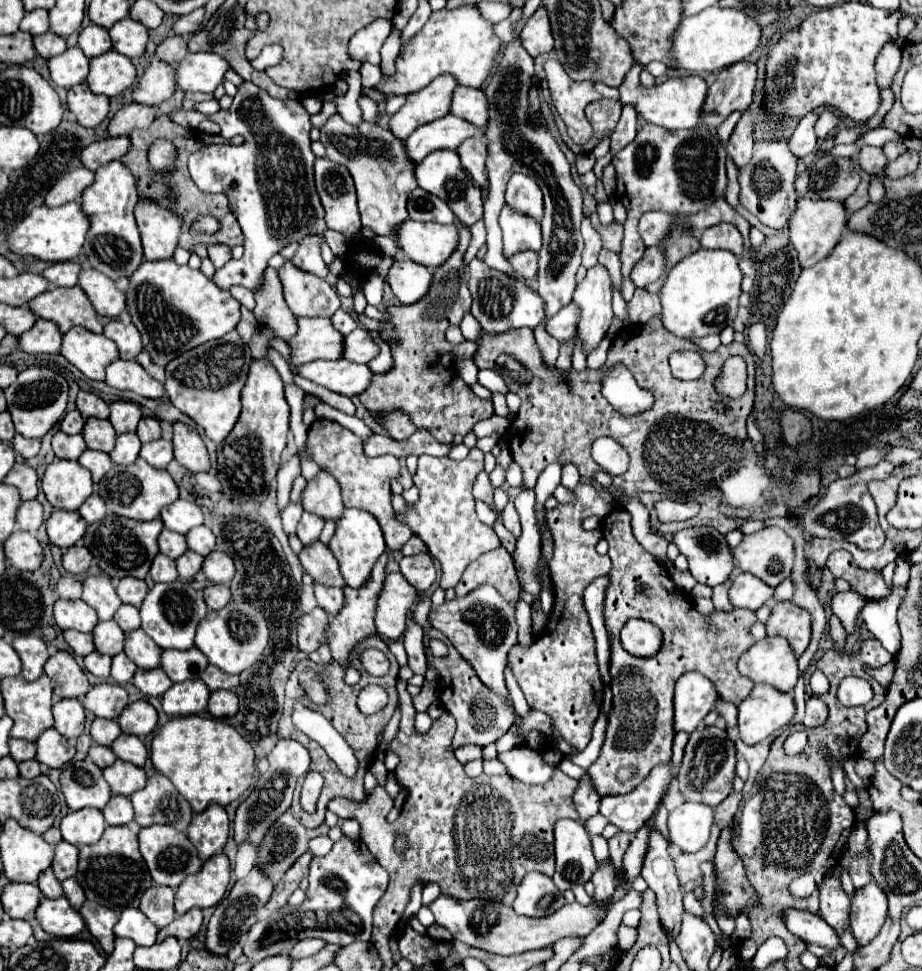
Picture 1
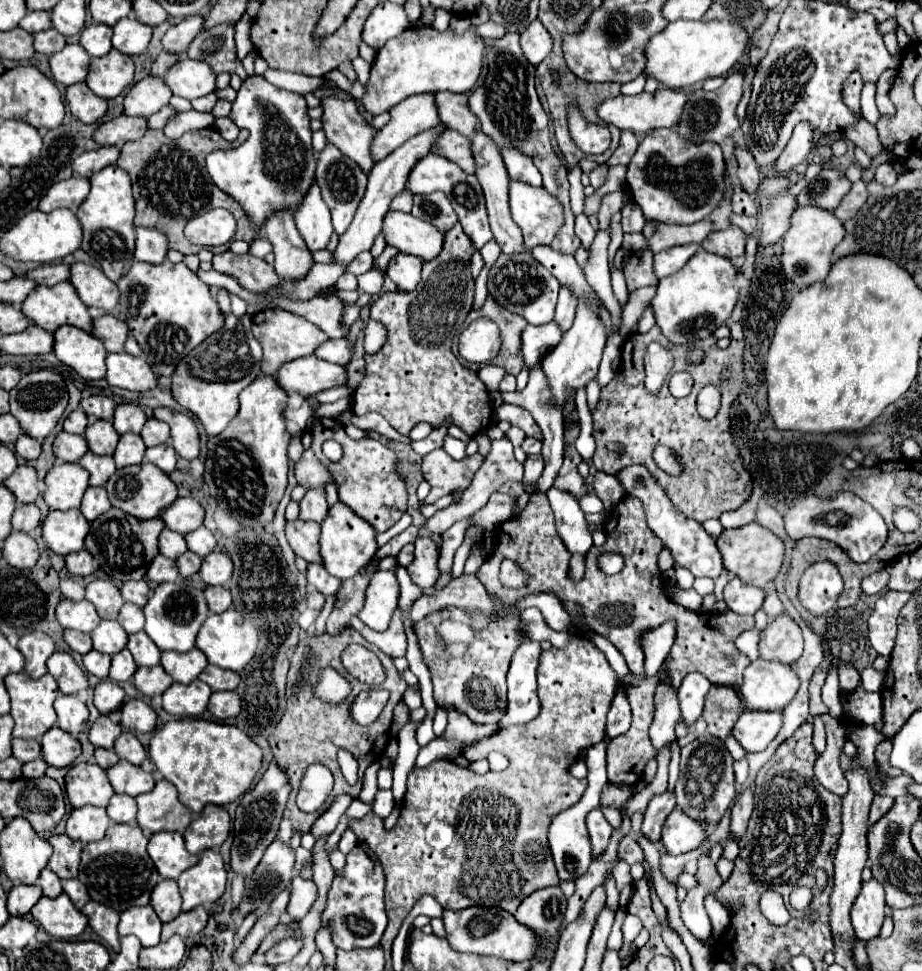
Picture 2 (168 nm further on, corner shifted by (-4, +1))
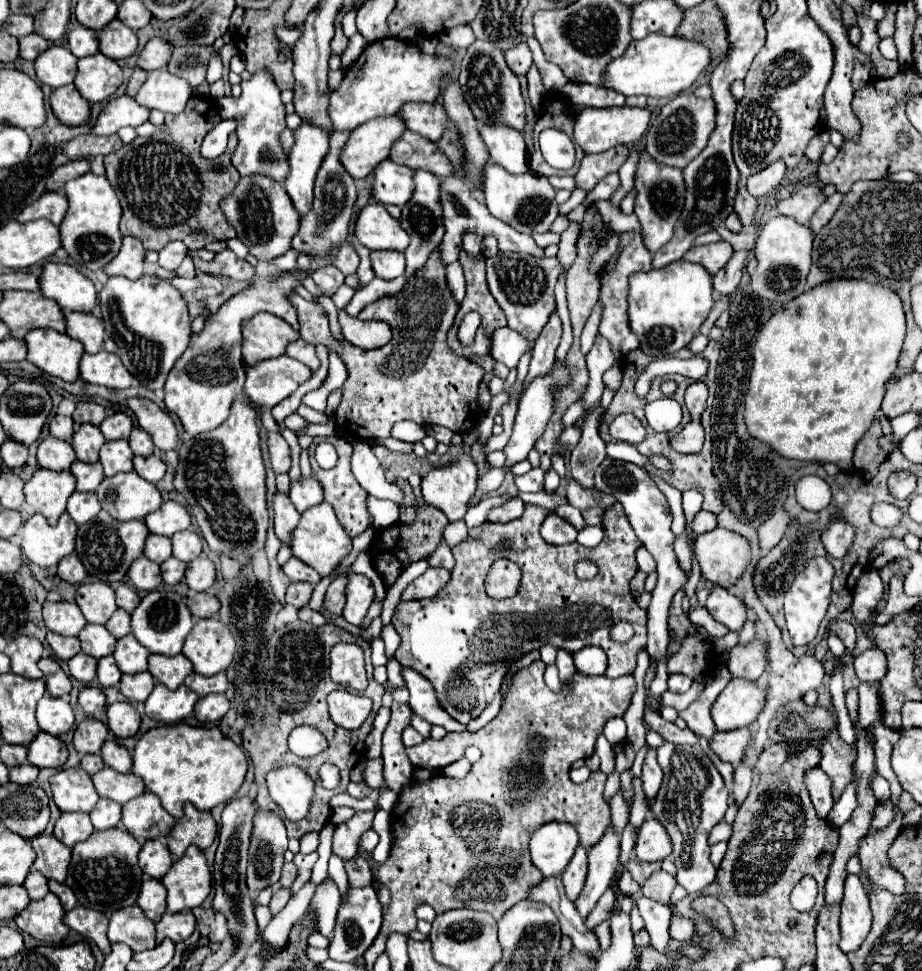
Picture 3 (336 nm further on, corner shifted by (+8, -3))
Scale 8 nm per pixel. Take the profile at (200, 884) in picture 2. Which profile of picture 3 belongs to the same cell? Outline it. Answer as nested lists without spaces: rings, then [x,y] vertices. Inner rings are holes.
[[[190,846],[182,858],[178,858],[168,874],[162,878],[168,890],[168,912],[182,912],[200,906],[212,890],[212,874],[202,850]]]

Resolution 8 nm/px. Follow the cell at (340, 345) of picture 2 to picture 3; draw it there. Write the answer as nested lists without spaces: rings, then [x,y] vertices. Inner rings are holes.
[[[300,338],[294,340],[294,342],[290,342],[290,344],[286,346],[286,356],[294,358],[294,360],[300,360],[302,364],[306,364],[306,366],[312,368],[312,370],[316,370],[316,368],[320,366],[320,360],[318,360],[318,356],[316,356],[314,346],[308,344],[308,342],[304,342],[304,340],[300,340]]]

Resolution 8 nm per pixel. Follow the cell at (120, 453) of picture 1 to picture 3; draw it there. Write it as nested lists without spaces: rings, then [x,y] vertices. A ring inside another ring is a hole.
[[[126,440],[106,442],[100,450],[100,464],[104,466],[104,476],[114,476],[118,472],[130,472],[132,470],[132,458],[130,446]]]

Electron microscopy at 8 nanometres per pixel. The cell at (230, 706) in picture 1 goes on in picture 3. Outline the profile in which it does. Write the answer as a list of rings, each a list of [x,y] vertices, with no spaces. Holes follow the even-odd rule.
[[[224,694],[204,696],[196,702],[194,714],[200,722],[218,722],[228,712],[228,698]]]

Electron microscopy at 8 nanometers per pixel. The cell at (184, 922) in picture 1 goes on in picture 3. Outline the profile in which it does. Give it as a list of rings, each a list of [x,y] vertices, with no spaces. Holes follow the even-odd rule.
[[[190,910],[178,914],[166,912],[162,920],[156,924],[156,932],[158,932],[156,942],[162,942],[164,938],[170,938],[172,942],[184,942],[186,938],[190,938],[194,928],[196,928],[196,920]]]

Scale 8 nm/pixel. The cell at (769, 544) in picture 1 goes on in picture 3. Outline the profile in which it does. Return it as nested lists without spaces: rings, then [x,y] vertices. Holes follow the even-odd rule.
[[[714,528],[696,538],[694,556],[706,580],[722,588],[732,588],[750,564],[750,546],[744,536]]]

